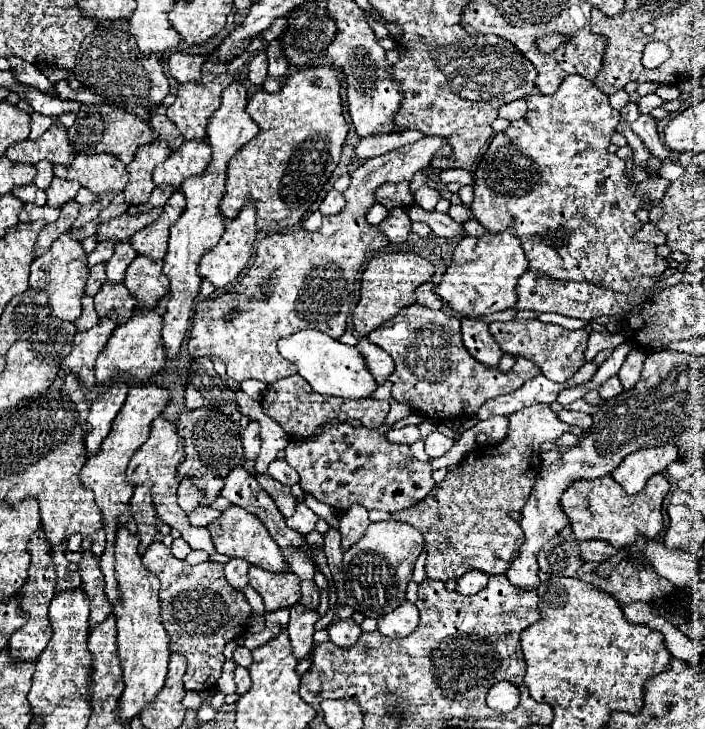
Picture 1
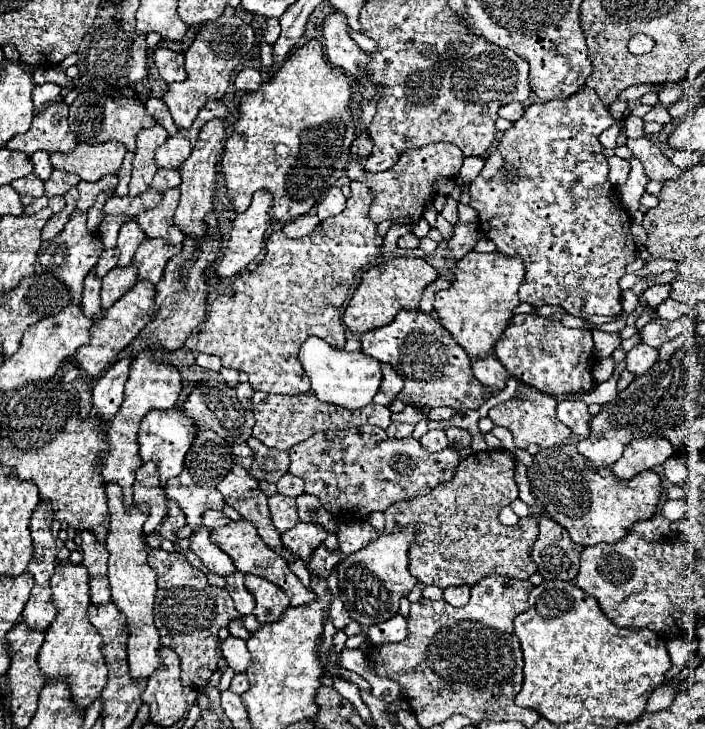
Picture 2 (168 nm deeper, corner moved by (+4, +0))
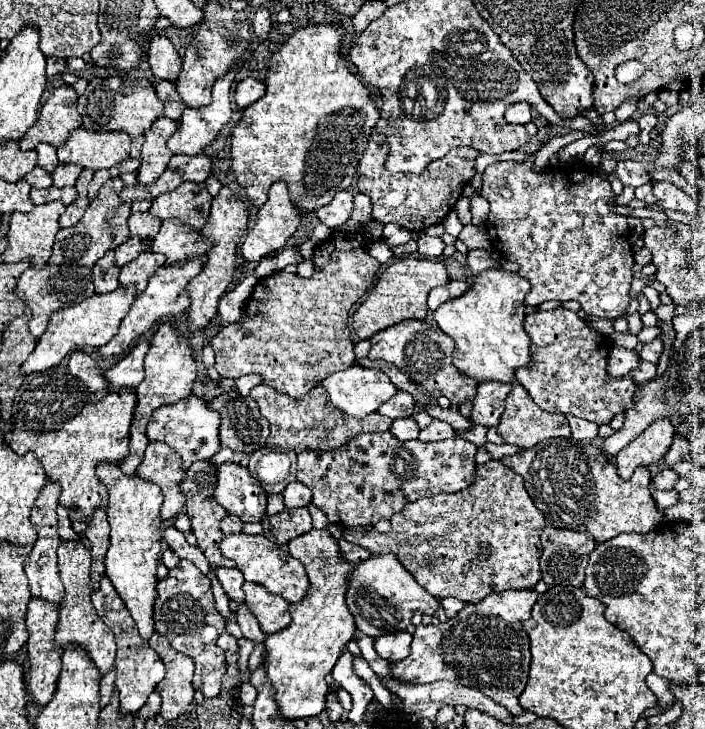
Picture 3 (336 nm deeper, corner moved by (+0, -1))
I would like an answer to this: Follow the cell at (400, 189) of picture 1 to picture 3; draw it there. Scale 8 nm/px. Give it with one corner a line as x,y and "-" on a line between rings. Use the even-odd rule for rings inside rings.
373,132
363,152
363,158
357,166
357,188
359,192
371,196
373,200
373,218
383,224
397,224
411,232
421,232
433,224
443,222
451,212
455,202
461,198
463,188
475,176
475,158
479,152
475,148
453,148
445,158
431,162
423,174
391,174
385,170
383,162
389,154
389,144
383,134

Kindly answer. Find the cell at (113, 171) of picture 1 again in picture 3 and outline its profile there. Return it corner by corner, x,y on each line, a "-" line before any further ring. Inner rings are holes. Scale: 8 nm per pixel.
77,128
71,132
67,142
57,148
59,162
75,162
83,168
101,170
113,168
129,156
131,138
121,132
91,132

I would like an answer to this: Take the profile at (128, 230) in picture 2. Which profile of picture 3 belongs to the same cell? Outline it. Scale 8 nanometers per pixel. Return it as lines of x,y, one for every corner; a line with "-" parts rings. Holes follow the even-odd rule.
139,212
129,216
131,236
143,236
145,240
151,240
157,236
159,228
161,228
161,220
149,212

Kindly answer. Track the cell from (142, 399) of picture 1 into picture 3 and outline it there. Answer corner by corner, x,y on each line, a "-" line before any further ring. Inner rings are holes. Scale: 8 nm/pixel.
163,322
157,328
151,340
151,348
145,356
145,380
137,386
137,408
135,408
135,416
130,428
130,454
127,460
121,462
121,470
125,474
135,474
137,464
144,458
149,444
146,426
151,418
151,412
159,406
165,406
189,396
195,376
197,376
197,366
195,366
191,344
189,344
189,334
183,334
183,330
179,330
175,322

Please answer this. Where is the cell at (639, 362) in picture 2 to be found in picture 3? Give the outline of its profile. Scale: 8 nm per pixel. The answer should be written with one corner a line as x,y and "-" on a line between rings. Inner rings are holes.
655,338
653,342
643,344
643,348
641,348
641,358
643,358
643,360
647,360
647,362
657,364
657,360
659,360
661,352
663,352
663,342
661,342
659,338

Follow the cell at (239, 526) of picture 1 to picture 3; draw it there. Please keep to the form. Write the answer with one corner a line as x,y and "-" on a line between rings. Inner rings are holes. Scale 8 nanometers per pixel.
249,534
225,536
221,540
221,552
223,552
223,556
231,558
237,564
237,568
243,572
247,582
261,584
271,594
277,594
277,596
285,598
287,602
299,602
307,594
309,578
303,572
303,564
299,560
291,558
289,552
279,548
275,542
267,540
265,536
249,536

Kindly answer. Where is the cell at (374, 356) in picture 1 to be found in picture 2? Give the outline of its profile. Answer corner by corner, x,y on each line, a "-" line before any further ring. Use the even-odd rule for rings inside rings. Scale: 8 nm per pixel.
381,363
381,371
383,371
383,381
381,381
379,393
375,395
373,401
379,405
389,405
397,397
397,393
401,391
403,379
395,373
395,369
391,369
389,363

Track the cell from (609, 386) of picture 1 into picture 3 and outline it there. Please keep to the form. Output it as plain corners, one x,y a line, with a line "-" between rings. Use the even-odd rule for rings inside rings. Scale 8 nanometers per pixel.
641,362
639,368
635,368
633,372
629,372
629,376
635,380
635,384
643,386
643,384
647,384
647,382
651,382
651,380
655,378
655,370
657,370
655,364
651,364
651,362

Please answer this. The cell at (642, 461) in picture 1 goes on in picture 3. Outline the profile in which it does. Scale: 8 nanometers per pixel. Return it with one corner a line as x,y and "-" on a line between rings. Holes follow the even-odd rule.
667,418
655,420
643,434
639,434
627,448
623,448
615,456
619,476
627,480
637,466
655,464
669,450
673,442
673,434
675,428

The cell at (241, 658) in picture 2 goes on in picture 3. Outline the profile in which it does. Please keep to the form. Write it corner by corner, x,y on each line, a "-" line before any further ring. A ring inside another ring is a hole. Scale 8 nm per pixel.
223,632
223,634
217,638
217,646
223,648
223,650
231,650
231,652
237,652
237,650
239,650
239,648
237,648
237,638
231,636
231,634
227,634
227,632

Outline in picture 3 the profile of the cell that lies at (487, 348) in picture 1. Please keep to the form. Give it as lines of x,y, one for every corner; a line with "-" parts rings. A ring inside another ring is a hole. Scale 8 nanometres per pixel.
479,384
473,398
473,412
469,416
471,424
485,428
495,428
505,410
505,398
513,384

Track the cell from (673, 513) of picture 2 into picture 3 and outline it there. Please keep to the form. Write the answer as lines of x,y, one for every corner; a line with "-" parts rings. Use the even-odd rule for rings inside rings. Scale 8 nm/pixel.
653,490
653,500
657,502
657,506
659,506
661,510
679,502
675,490

